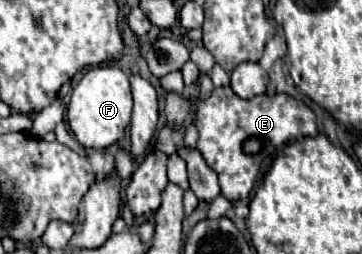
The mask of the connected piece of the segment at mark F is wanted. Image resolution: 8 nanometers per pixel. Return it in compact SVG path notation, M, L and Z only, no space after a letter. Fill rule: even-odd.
M92 66L72 90L68 124L84 148L108 148L126 136L132 116L132 94L128 76L118 66Z

